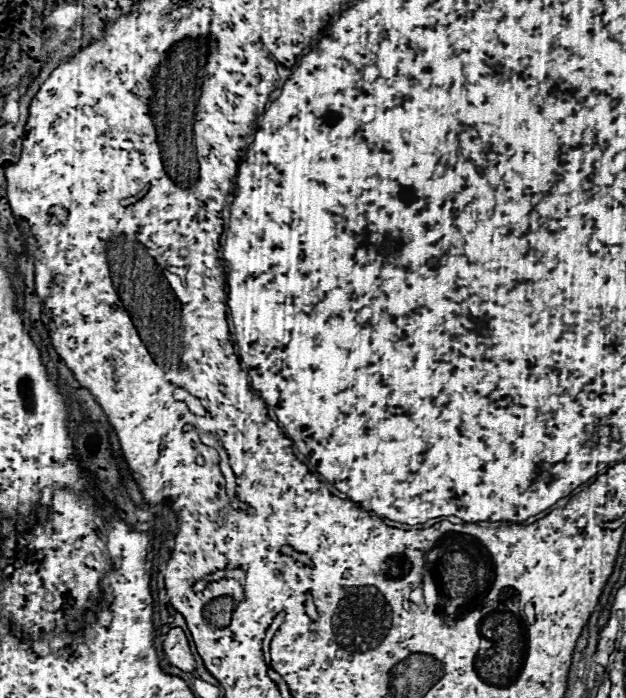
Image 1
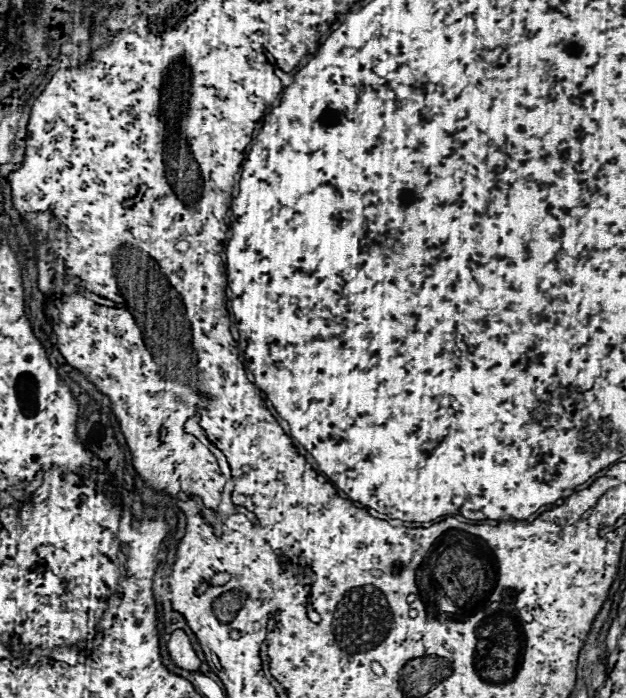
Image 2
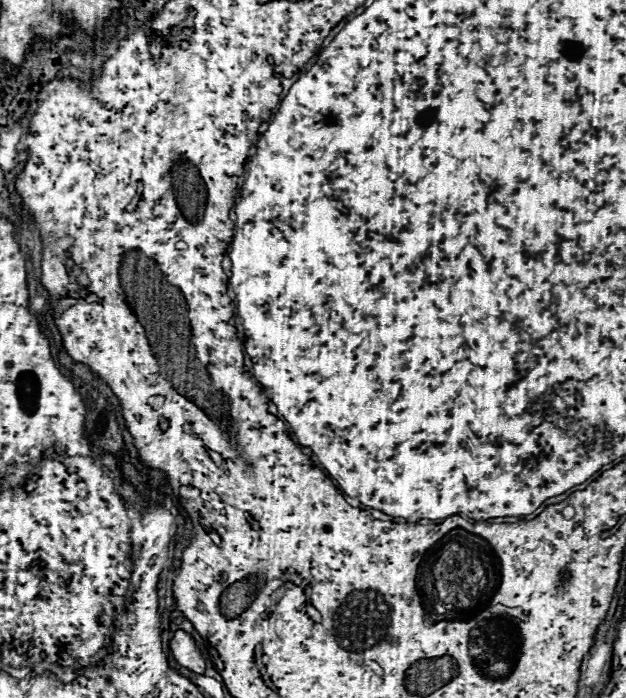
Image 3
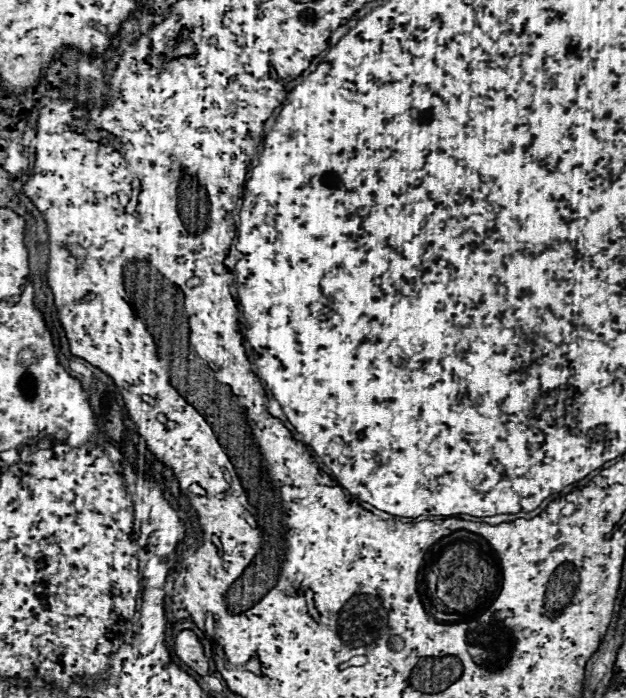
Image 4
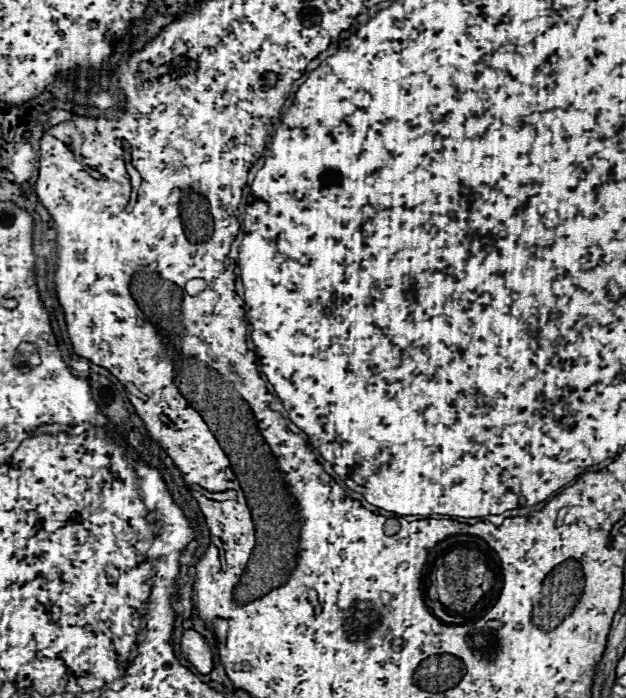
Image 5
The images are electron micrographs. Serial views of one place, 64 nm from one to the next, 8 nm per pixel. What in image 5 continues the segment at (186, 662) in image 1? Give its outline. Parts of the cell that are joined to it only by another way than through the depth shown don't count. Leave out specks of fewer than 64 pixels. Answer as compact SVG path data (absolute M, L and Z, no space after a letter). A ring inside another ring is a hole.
M186 630L182 636L182 652L188 658L190 664L194 664L194 668L198 668L198 672L208 674L214 666L212 662L212 650L206 642L206 638L202 634L198 634L196 630Z

